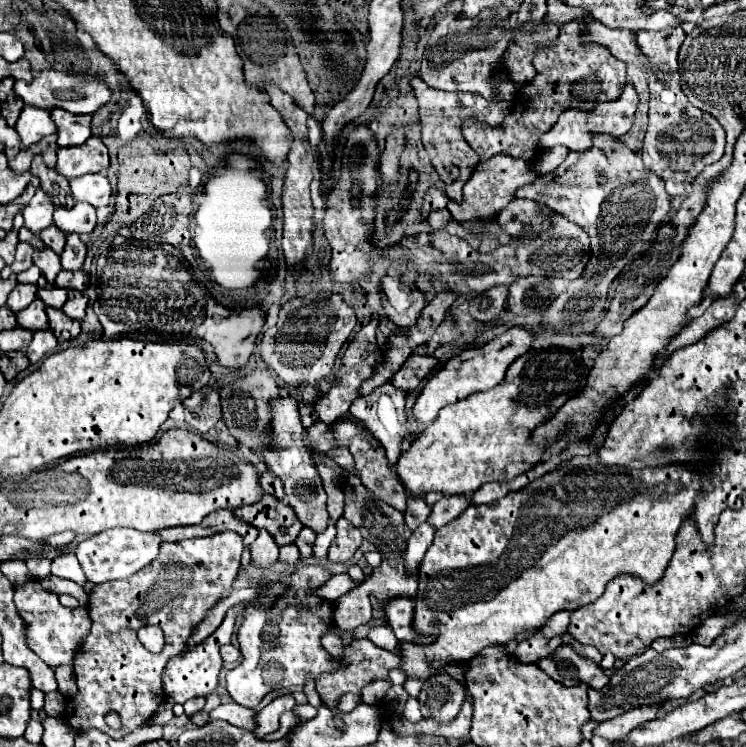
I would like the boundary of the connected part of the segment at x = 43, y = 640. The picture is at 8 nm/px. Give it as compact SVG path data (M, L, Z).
M28 579L26 583L16 587L14 603L18 609L18 615L26 623L26 645L50 667L72 663L74 655L80 651L80 645L84 643L84 637L88 637L90 629L90 617L86 607L68 609L58 601L58 595L46 591L38 579Z

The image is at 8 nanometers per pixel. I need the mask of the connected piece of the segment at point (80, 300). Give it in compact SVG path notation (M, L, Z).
M70 289L70 291L68 291L68 301L64 303L62 311L64 311L68 317L80 321L80 319L86 315L86 305L88 305L88 297L86 297L84 293L80 293L80 291L72 291L72 289Z

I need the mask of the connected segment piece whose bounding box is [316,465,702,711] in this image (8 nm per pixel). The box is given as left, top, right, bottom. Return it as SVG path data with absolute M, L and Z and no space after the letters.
M562 465L558 467L556 471L528 483L524 489L520 491L514 491L514 493L508 493L506 497L494 501L494 503L488 503L488 505L470 505L460 517L452 519L448 525L444 525L442 529L436 531L436 537L432 541L432 545L428 547L426 551L426 557L424 557L424 563L420 567L420 587L418 587L418 595L416 595L416 611L414 611L414 629L422 635L434 635L436 641L432 645L414 645L414 643L402 643L402 651L400 653L388 653L380 647L376 647L370 639L354 639L352 645L344 645L344 641L340 639L340 635L334 631L334 633L328 633L322 641L324 641L324 649L328 649L328 653L342 663L342 667L336 671L336 673L324 673L320 675L320 679L316 681L316 687L318 687L318 693L322 697L322 701L332 709L332 711L338 711L336 705L340 701L340 697L344 693L362 693L362 687L372 683L372 681L378 681L378 679L386 679L388 677L388 671L394 669L394 667L400 667L406 671L406 677L418 677L418 679L428 679L432 677L434 673L440 673L446 665L450 663L460 663L460 661L470 661L474 657L480 655L480 651L488 645L494 645L494 643L508 643L512 641L518 633L534 633L536 629L542 627L542 621L546 621L550 615L554 615L556 611L564 611L564 609L580 609L592 601L596 601L602 593L604 593L604 587L610 579L614 579L618 573L634 573L634 575L640 575L648 585L654 585L662 575L664 575L664 569L668 567L668 561L674 553L674 547L676 547L676 533L678 533L678 527L680 523L694 513L694 497L698 495L698 489L700 489L702 481L698 477L698 473L694 473L692 467L674 467L674 465L668 465L668 467L660 467L660 469L620 469L620 467L608 467L608 465L598 465L598 467L576 467L576 465Z

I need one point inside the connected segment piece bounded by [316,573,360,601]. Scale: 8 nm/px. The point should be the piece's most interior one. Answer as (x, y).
(339, 584)

